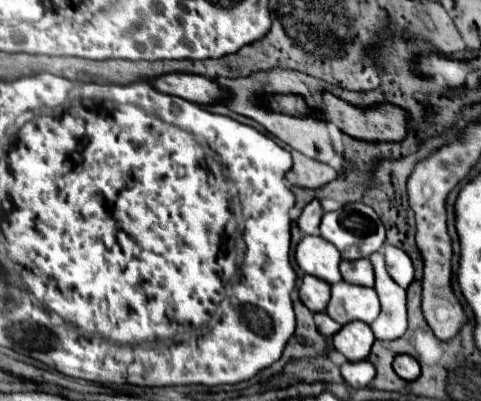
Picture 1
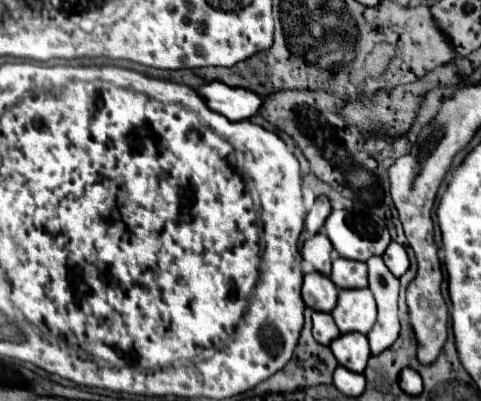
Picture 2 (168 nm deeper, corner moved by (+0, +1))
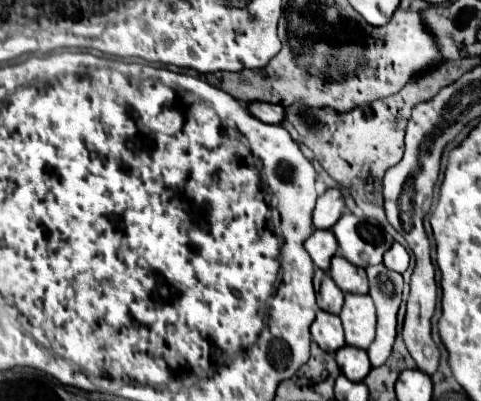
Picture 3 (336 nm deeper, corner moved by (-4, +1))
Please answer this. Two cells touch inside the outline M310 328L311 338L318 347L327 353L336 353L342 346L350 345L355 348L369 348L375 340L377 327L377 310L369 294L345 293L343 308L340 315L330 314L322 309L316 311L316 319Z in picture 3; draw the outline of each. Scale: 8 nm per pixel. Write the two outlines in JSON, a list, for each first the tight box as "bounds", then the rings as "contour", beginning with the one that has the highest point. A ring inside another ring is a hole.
[{"bounds":[339,293,377,348],"contour":[[[345,293],[343,308],[339,315],[346,345],[369,348],[375,340],[377,310],[369,294]]]},{"bounds":[311,308,346,354],"contour":[[[318,308],[316,319],[311,325],[311,338],[324,352],[334,354],[339,348],[346,345],[339,315],[330,314]]]}]

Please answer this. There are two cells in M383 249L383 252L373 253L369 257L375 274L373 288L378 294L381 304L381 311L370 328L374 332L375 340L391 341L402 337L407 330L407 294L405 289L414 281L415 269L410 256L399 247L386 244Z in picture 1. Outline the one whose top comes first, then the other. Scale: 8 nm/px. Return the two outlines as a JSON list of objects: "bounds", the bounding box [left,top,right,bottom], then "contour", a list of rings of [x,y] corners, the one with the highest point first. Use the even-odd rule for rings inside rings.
[{"bounds":[383,244,415,290],"contour":[[[386,244],[383,248],[385,263],[390,277],[404,290],[414,281],[415,269],[410,256],[392,245]]]},{"bounds":[370,252,407,341],"contour":[[[376,252],[370,255],[374,268],[374,289],[378,294],[381,311],[370,325],[375,340],[391,341],[402,337],[407,330],[407,294],[390,277],[385,263],[385,254]]]}]

